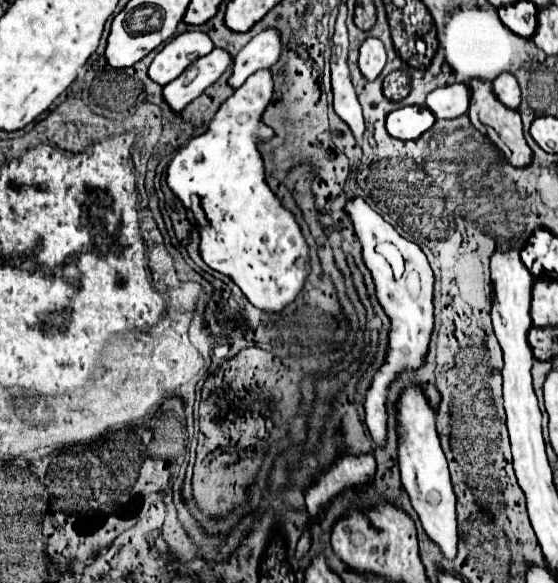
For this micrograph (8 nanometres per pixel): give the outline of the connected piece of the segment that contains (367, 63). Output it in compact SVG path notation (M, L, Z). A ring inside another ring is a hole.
M367 38L361 44L361 48L359 48L359 68L361 68L361 74L367 80L375 80L381 74L385 60L387 60L387 54L385 54L385 46L381 44L381 40Z

